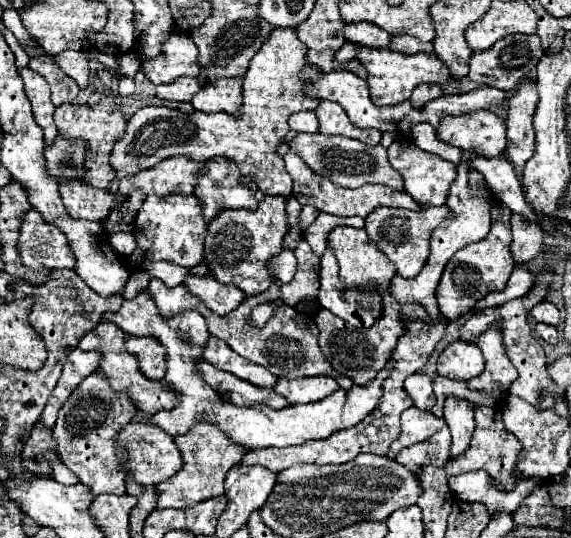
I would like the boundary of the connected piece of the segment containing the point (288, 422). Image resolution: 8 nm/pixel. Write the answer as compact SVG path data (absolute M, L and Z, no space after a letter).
M148 291L138 293L132 301L124 301L120 311L106 313L104 321L116 323L124 333L136 335L136 337L154 337L166 347L166 375L160 383L170 387L176 393L178 405L170 411L158 411L150 417L150 423L166 431L172 439L186 435L194 423L214 423L218 429L230 435L230 439L244 449L262 449L262 447L290 447L300 445L310 439L326 439L336 431L354 427L358 421L362 421L378 403L382 397L382 379L388 377L390 367L386 365L378 377L368 383L368 387L352 387L348 393L338 389L334 395L306 405L288 405L282 411L274 411L266 405L254 405L254 407L236 407L228 401L224 401L204 379L198 371L198 363L204 355L204 349L208 345L208 327L206 319L196 311L184 311L176 315L174 319L164 319L154 301L150 299Z

